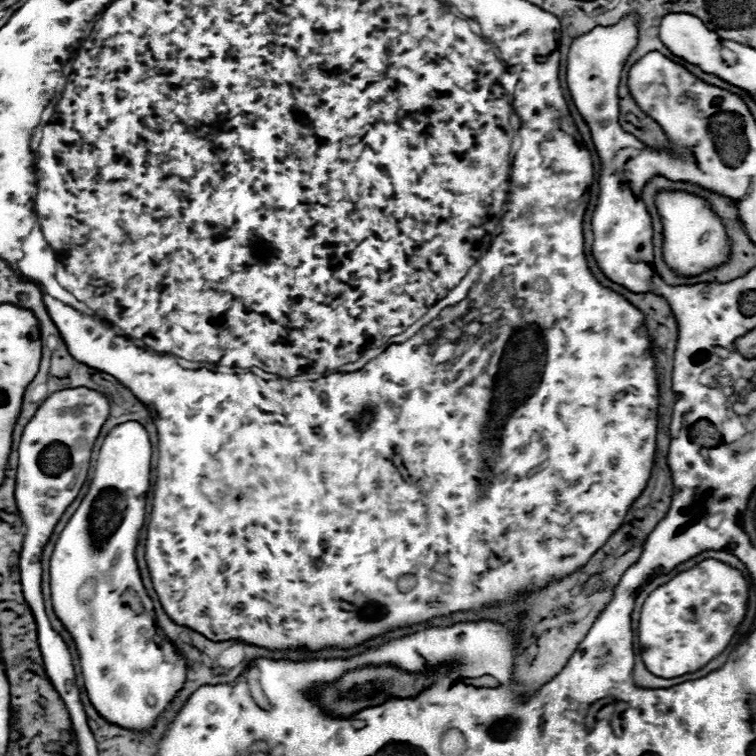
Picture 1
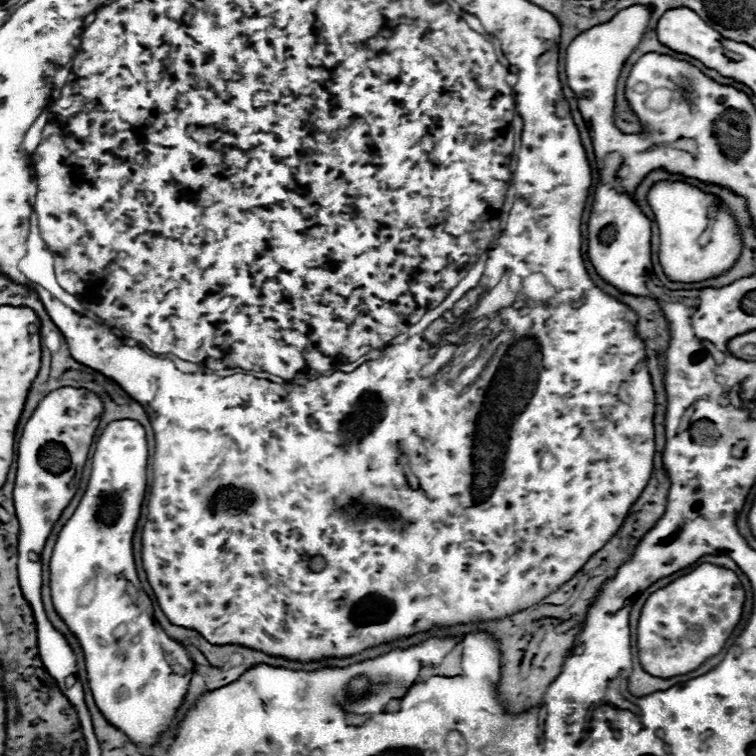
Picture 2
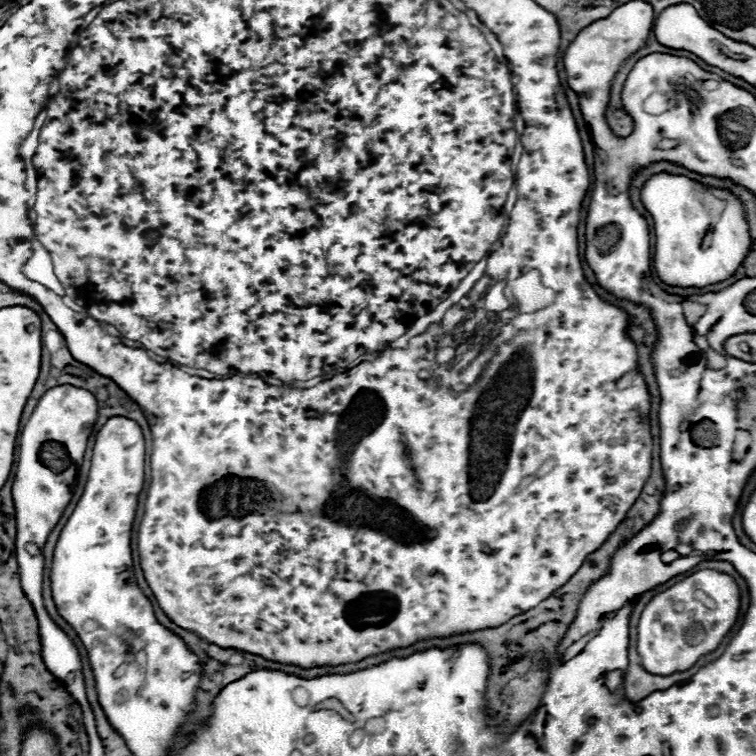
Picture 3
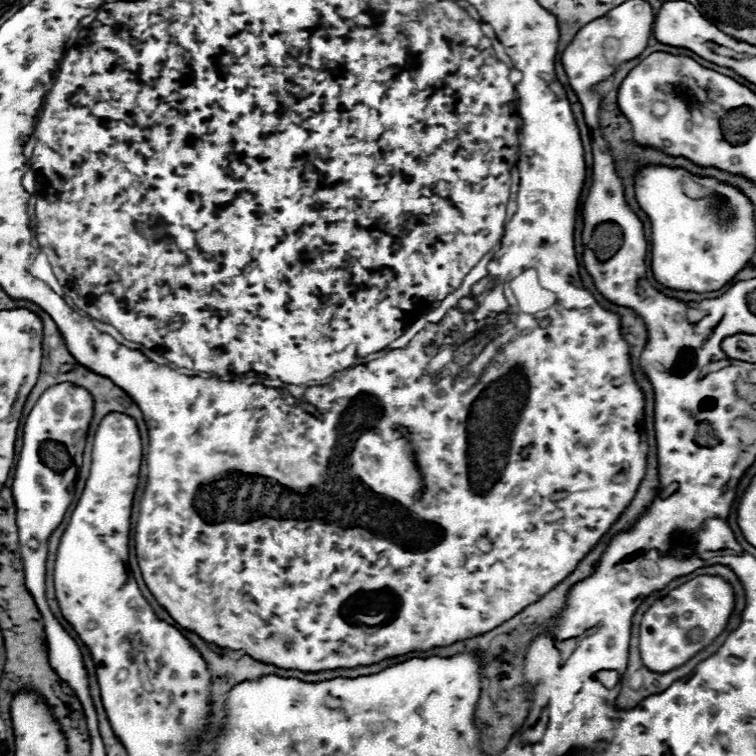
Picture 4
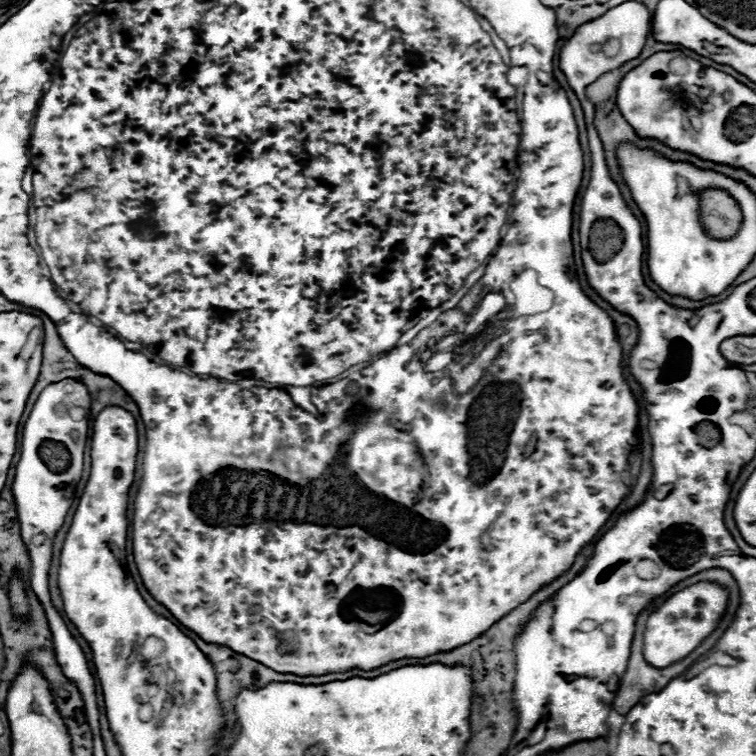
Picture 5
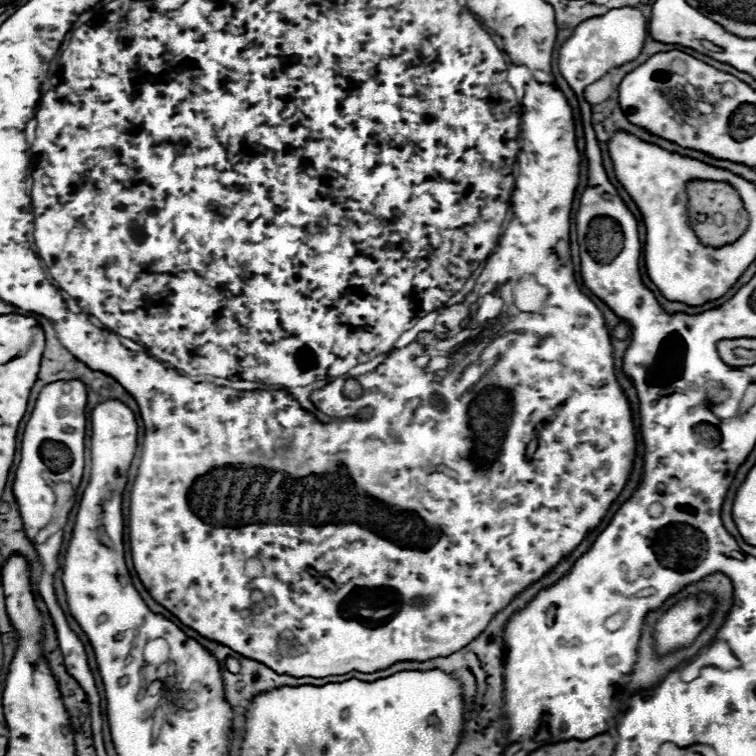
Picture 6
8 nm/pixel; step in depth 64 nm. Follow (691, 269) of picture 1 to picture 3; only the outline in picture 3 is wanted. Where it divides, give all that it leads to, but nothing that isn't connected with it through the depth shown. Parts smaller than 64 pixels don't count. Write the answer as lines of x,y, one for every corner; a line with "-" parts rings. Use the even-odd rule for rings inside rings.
668,172
652,174
640,190
640,200
654,220
654,268
660,280
670,286
704,288
730,278
740,268
752,244
750,226
746,222
742,200
738,200
732,192
700,186
694,188
700,190
696,194
700,198
688,198
686,190
692,188
686,188
686,184
686,176

